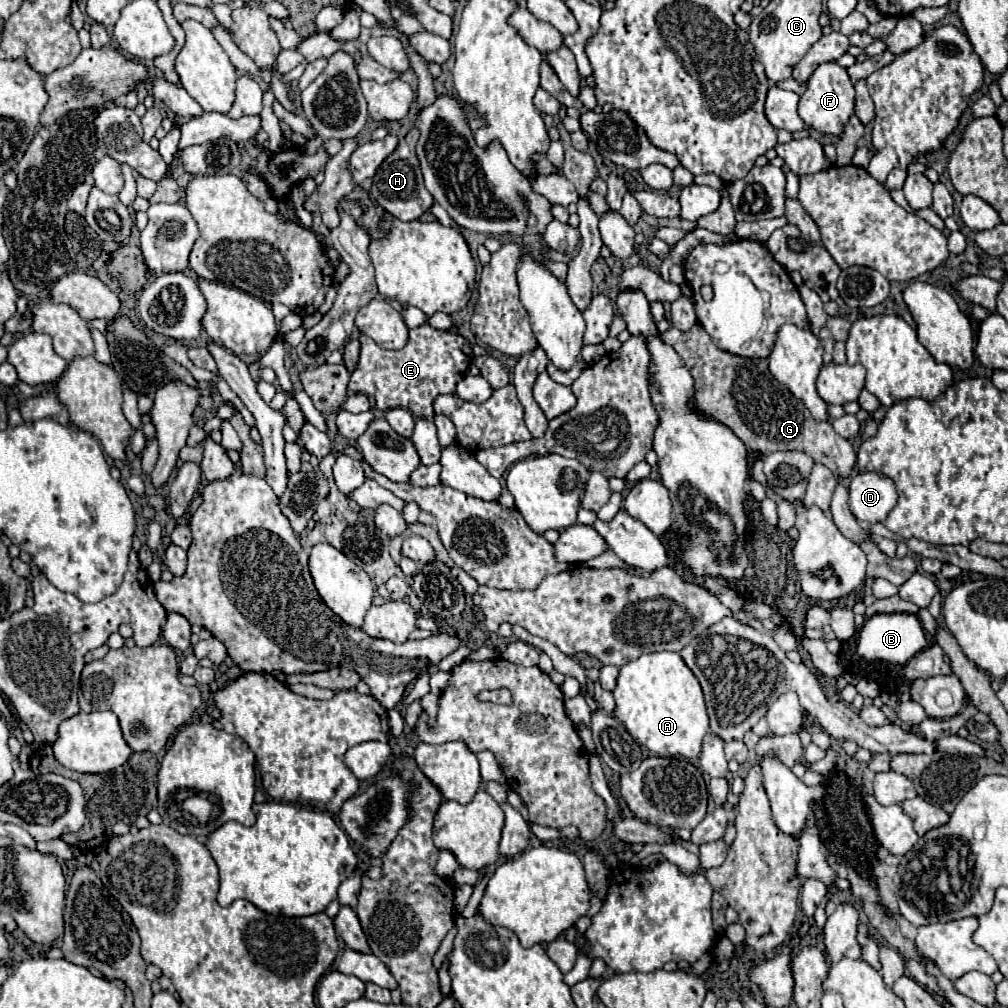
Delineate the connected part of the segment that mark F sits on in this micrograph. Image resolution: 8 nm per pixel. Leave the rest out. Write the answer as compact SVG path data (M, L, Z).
M823 62L821 66L817 66L811 78L807 80L805 94L799 100L799 116L803 118L803 122L821 134L839 136L847 120L851 118L853 108L855 108L855 88L849 80L847 68L839 66L837 62Z

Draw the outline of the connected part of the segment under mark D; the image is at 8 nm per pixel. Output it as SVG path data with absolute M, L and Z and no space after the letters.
M877 472L857 474L849 484L849 508L859 522L883 522L897 504L895 484Z

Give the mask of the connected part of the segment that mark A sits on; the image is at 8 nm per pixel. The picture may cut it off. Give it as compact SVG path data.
M655 652L643 654L637 660L627 662L619 670L617 688L613 690L615 696L615 718L627 728L631 738L645 746L655 756L683 756L683 758L697 758L701 754L701 740L709 732L709 716L705 710L705 700L701 686L693 672L685 666L677 652Z

